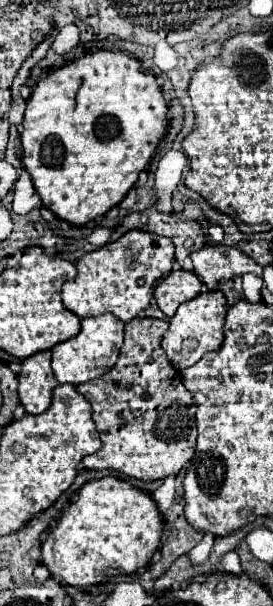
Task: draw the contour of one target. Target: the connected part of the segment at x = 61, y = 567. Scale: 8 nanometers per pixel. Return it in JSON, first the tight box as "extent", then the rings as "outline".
{"extent":[41,475,163,587],"outline":[[[113,475],[87,481],[79,489],[77,501],[73,501],[51,525],[53,527],[45,533],[45,539],[41,543],[41,565],[51,571],[53,579],[73,587],[95,585],[117,573],[137,573],[151,561],[151,555],[157,551],[163,535],[163,517],[153,499]]]}

